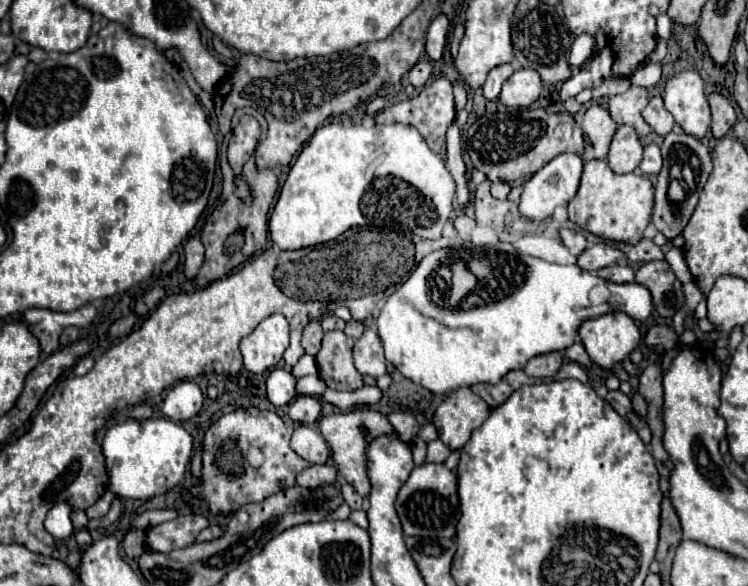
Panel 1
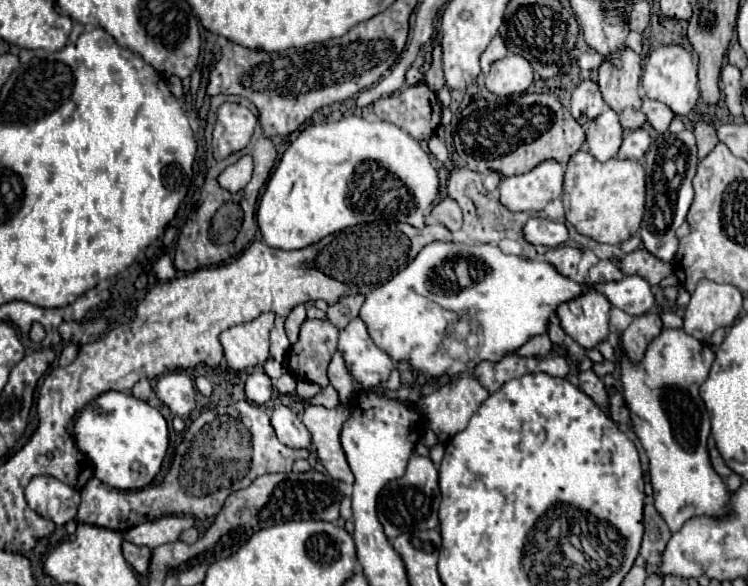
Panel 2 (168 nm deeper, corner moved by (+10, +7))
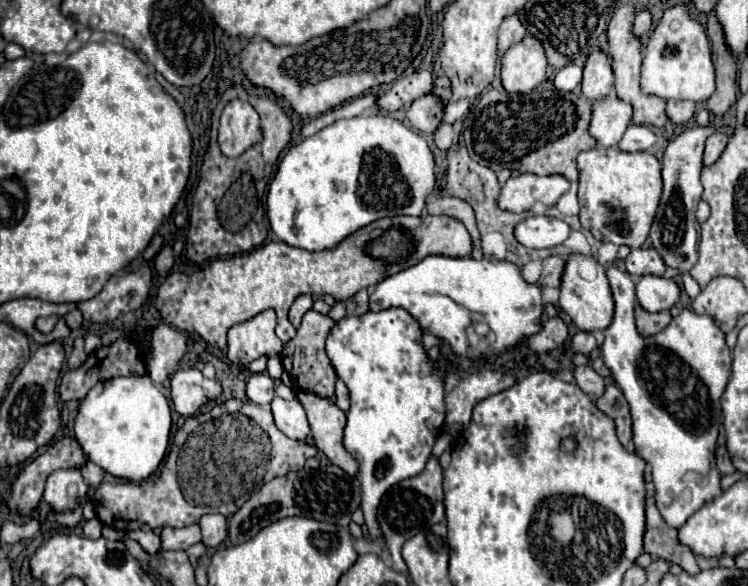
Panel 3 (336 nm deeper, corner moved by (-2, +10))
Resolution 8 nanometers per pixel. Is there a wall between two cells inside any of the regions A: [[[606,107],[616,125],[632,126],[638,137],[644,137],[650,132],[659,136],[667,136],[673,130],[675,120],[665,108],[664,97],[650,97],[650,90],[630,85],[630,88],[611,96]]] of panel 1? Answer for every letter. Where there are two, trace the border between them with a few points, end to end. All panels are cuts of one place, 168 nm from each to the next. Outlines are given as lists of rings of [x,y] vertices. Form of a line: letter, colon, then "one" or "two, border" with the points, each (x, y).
A: two, border (650, 97), (640, 113), (652, 130)

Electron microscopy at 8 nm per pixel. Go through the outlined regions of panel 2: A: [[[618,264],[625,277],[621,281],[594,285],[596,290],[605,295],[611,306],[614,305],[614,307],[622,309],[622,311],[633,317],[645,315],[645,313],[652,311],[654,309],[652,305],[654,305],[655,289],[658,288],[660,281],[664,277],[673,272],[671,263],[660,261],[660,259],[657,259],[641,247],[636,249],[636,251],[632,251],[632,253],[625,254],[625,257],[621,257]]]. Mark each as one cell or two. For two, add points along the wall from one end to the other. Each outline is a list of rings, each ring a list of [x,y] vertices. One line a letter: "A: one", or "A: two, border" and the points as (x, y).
A: two, border (625, 276), (627, 274), (639, 274), (654, 289)

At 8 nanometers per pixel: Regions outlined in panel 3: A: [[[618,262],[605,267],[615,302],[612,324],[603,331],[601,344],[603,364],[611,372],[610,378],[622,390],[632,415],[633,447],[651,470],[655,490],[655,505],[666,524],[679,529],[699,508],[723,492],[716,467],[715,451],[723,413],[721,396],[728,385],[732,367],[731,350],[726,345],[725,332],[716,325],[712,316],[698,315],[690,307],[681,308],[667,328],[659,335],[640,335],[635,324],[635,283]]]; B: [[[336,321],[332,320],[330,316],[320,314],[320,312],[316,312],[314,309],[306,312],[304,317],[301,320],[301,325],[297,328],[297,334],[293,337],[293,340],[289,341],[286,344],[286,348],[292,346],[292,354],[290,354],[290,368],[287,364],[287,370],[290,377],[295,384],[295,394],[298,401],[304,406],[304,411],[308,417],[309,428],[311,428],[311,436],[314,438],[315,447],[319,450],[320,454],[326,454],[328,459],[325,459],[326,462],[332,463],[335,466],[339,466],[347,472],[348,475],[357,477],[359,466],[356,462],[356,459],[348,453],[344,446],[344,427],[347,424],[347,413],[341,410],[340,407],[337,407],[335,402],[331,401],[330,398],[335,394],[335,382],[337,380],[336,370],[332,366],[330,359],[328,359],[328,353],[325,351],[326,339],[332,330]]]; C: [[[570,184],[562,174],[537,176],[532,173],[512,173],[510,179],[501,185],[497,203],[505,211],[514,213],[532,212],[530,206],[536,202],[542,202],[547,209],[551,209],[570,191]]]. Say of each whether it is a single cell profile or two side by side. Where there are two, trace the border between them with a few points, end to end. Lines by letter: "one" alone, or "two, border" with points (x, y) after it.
A: one
B: two, border (296, 389), (312, 391), (329, 399)
C: one

